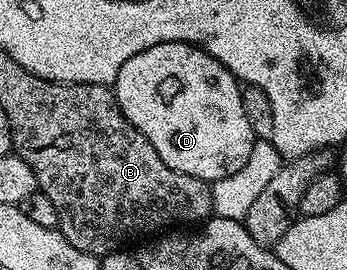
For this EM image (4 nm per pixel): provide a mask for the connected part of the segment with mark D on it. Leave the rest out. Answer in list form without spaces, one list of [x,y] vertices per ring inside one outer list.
[[[163,42],[135,54],[135,58],[127,58],[115,85],[117,104],[123,114],[131,126],[139,129],[147,142],[155,146],[159,158],[163,158],[167,166],[206,182],[227,178],[242,170],[251,155],[255,137],[247,110],[243,110],[241,90],[237,77],[230,74],[210,52],[204,52],[196,44],[183,42]]]

